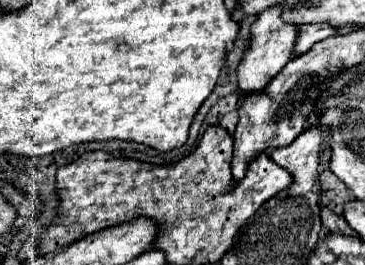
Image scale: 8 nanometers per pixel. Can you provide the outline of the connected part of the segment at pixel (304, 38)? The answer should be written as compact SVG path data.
M302 25L302 27L298 27L298 39L294 43L292 53L294 55L302 55L314 43L324 41L326 37L332 37L332 35L336 35L336 29L332 29L330 25Z

